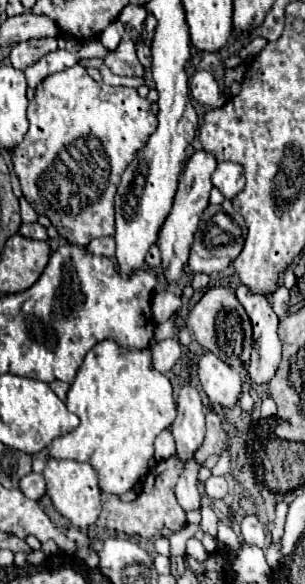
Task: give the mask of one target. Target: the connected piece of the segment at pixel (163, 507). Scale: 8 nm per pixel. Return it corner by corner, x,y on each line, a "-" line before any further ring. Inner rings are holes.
172,456
168,460
158,462
156,468
152,468
146,474
142,482
142,492
136,496
136,500
122,502
114,494
102,494
102,514
98,516
96,526
122,532
126,536
138,536
144,540
152,540
164,526
170,528
172,532
182,530
186,526
186,512
182,510
182,506
178,504
174,496
174,486
176,486
180,472
182,472
182,462
176,456

